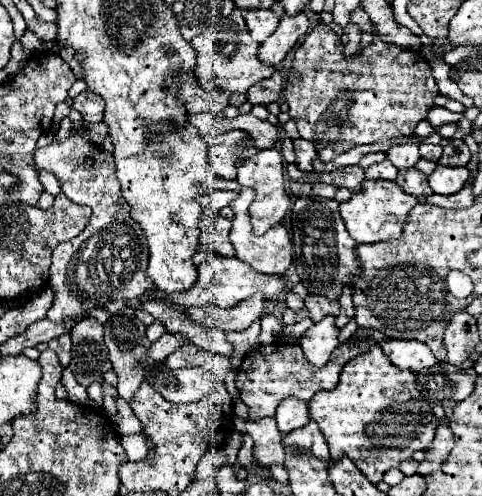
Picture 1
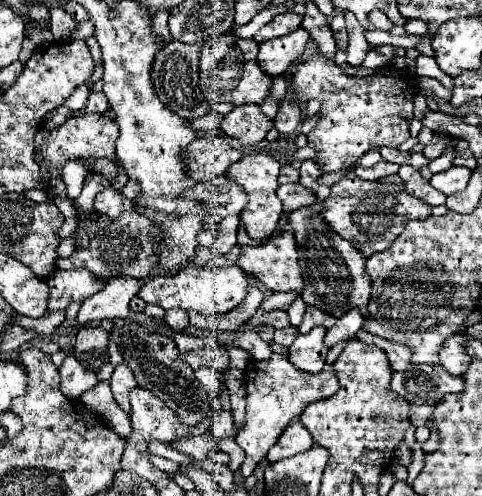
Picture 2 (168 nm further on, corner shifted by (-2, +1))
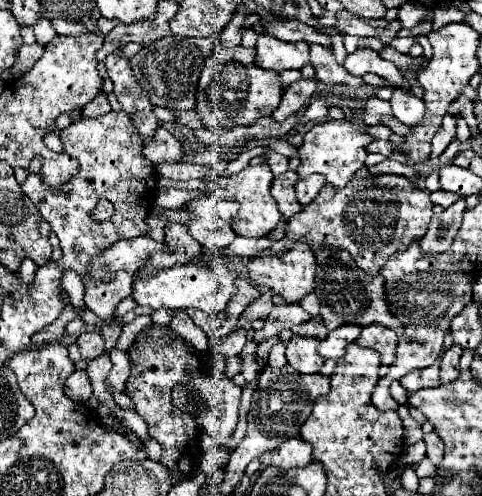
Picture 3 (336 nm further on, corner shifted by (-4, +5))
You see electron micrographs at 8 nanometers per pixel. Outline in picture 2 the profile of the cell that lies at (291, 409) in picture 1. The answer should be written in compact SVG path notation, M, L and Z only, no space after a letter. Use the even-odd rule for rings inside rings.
M291 422L289 430L285 430L285 434L281 434L281 438L277 440L277 444L267 452L265 462L273 464L277 460L295 456L299 452L305 452L313 446L313 440L309 438L307 430L301 426L301 422Z

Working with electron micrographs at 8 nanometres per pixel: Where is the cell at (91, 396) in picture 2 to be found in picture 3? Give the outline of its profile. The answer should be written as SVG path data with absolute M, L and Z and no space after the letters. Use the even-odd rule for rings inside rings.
M113 348L113 350L111 350L111 364L113 364L113 368L111 368L109 376L105 378L105 384L107 384L109 388L121 392L121 390L125 388L125 382L127 382L127 378L129 378L129 370L131 370L129 356Z

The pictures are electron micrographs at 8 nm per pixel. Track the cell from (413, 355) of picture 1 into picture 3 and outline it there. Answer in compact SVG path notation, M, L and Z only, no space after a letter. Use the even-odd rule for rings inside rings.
M371 324L371 326L363 326L361 336L357 338L359 346L367 346L373 348L381 354L381 362L391 366L397 358L397 336L393 330L381 326L381 324Z

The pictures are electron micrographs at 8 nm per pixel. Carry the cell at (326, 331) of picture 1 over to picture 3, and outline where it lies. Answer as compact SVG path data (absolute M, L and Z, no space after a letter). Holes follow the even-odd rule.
M293 336L285 350L287 362L301 374L317 374L325 362L325 358L317 354L319 342L319 338Z

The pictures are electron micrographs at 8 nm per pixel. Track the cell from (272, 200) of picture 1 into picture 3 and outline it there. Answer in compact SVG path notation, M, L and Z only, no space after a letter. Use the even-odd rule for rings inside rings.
M267 164L247 166L239 174L235 174L235 176L219 178L219 196L235 198L241 204L237 216L233 218L233 230L239 236L245 236L245 238L261 238L267 232L275 230L277 222L281 220L281 214L277 210L277 202L273 200L273 196L269 192L271 182L273 182L273 174L271 174L271 168Z

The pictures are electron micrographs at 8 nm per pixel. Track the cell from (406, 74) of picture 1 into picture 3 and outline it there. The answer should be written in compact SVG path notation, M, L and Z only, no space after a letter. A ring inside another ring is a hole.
M357 108L353 110L351 118L341 118L341 120L327 120L323 124L315 124L307 134L303 144L299 146L299 158L301 158L301 166L297 168L299 178L307 178L313 172L325 174L327 182L343 188L359 168L363 168L365 164L365 156L367 152L367 144L371 144L375 140L375 136L371 136L367 130L371 126L365 122L365 108Z

